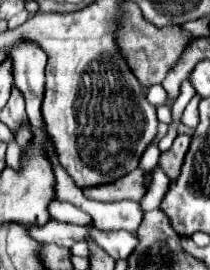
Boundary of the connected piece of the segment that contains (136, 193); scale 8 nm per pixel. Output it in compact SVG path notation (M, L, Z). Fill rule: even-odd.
M133 170L125 174L125 178L117 178L117 182L109 182L105 186L91 186L89 190L83 190L83 194L89 200L101 200L101 202L115 202L125 198L139 202L145 194L143 174L145 174L143 170Z

